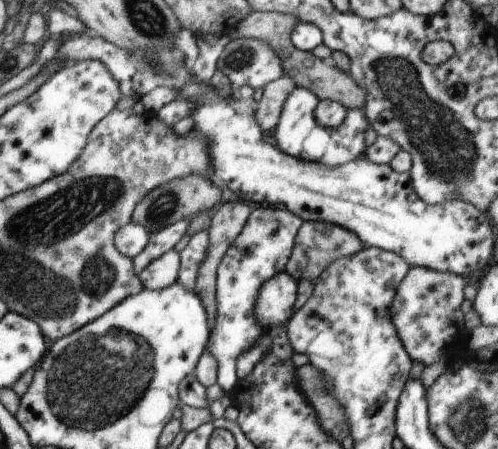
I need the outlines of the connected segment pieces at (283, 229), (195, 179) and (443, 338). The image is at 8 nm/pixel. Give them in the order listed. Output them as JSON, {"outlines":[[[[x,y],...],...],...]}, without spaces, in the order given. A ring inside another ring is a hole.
{"outlines":[[[[256,208],[252,210],[246,221],[246,226],[244,226],[242,232],[236,237],[232,246],[226,250],[226,254],[220,260],[215,284],[216,314],[218,316],[213,320],[209,341],[206,343],[206,346],[208,346],[208,352],[216,356],[216,362],[218,362],[217,383],[228,394],[231,394],[231,390],[236,386],[238,378],[236,376],[236,358],[242,352],[252,350],[258,344],[258,340],[262,338],[262,326],[260,326],[260,322],[254,316],[254,306],[256,306],[256,300],[258,300],[260,286],[264,282],[268,282],[270,278],[274,278],[276,274],[284,272],[292,254],[294,242],[296,242],[296,235],[302,223],[303,220],[298,218],[298,216],[294,216],[288,209]]],[[[190,175],[186,178],[177,178],[157,186],[151,190],[141,202],[138,202],[132,214],[131,222],[145,226],[148,232],[155,233],[182,218],[194,219],[199,212],[210,210],[222,198],[223,188],[218,188],[214,182],[204,176]]],[[[409,267],[400,282],[390,304],[390,320],[398,332],[400,340],[414,362],[422,366],[432,366],[442,359],[451,359],[449,345],[457,332],[464,326],[465,312],[462,310],[465,277],[420,268]]]]}

